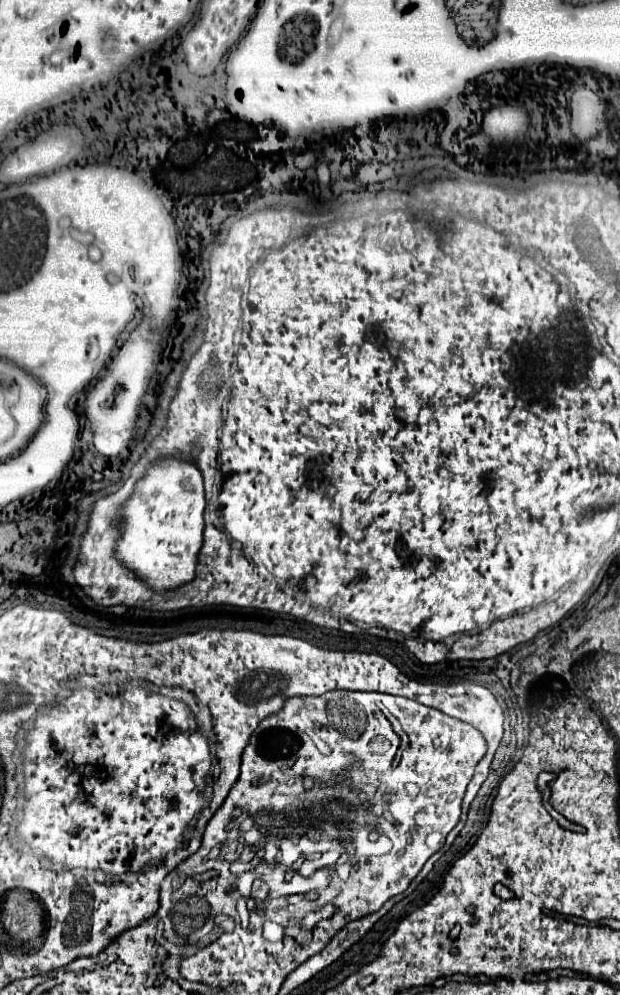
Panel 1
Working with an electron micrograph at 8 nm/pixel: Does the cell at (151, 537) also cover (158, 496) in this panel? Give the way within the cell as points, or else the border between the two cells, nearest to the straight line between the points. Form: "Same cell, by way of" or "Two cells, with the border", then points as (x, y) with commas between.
Same cell, by way of (155, 517)

